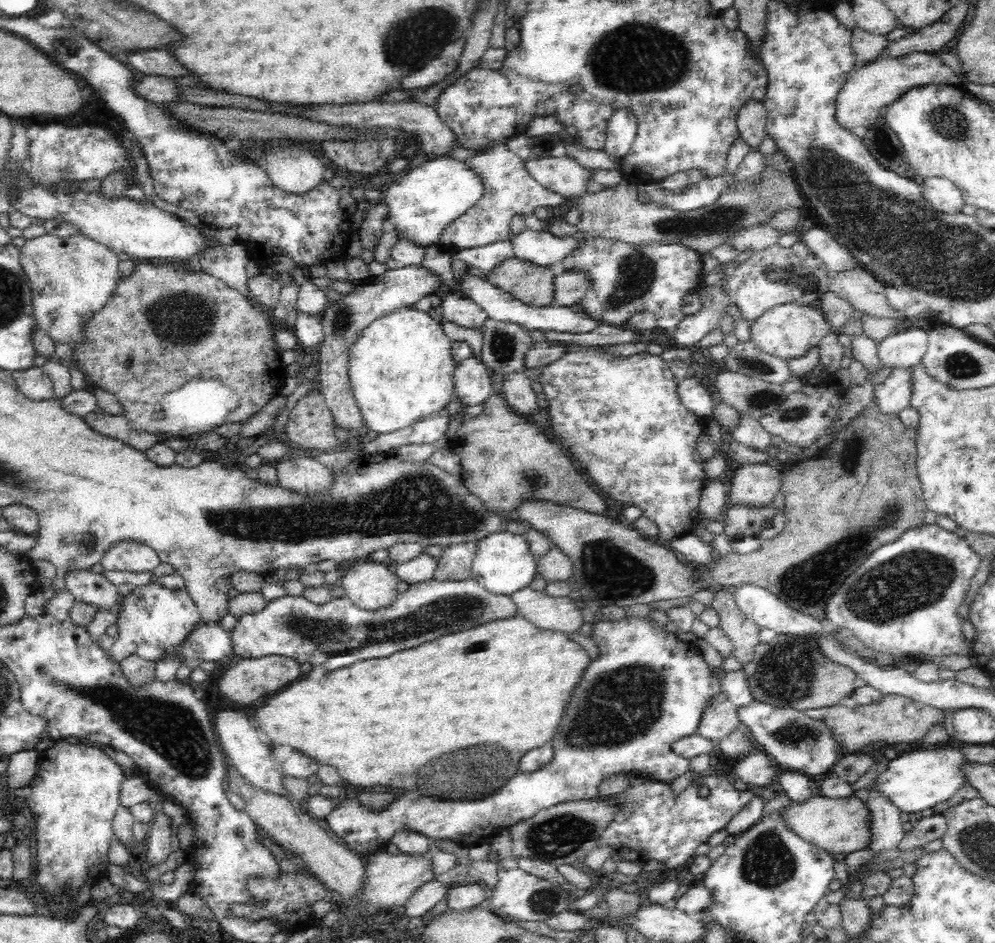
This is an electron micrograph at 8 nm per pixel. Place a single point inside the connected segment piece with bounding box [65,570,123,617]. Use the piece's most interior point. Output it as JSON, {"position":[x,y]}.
{"position":[93,588]}

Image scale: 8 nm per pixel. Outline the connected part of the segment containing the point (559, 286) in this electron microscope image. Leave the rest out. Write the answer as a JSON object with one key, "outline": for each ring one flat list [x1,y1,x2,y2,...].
{"outline":[[567,270,554,278,554,300,556,306,577,305,590,287,590,277,586,273]]}

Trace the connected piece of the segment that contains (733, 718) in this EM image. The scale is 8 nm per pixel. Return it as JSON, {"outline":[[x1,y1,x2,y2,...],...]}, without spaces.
{"outline":[[719,692,702,713,698,734,717,744,721,738,732,734,738,724,737,707,726,699,723,692]]}

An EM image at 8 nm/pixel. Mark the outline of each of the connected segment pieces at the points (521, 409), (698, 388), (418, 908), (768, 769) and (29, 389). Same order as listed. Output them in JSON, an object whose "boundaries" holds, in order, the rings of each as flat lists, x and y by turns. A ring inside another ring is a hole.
{"boundaries":[[[524,371,507,374,497,391,506,399,510,408,518,414,530,418,538,412,538,395,530,385,530,378]],[[688,376,684,380,678,380,678,398,682,404,698,417,704,417,711,421,714,400,706,388,698,383,694,377]],[[435,878,418,887,418,890,412,894,407,904,404,905,406,907,405,916,422,917,441,900,444,900,444,897,448,894,449,887,450,885,443,884]],[[760,749,748,753,735,765,733,771,743,784,756,786,771,786,778,776,775,759]],[[32,365,26,370,12,371,12,378,19,387,19,392,35,401,54,399,52,379,43,372,42,367]]]}

